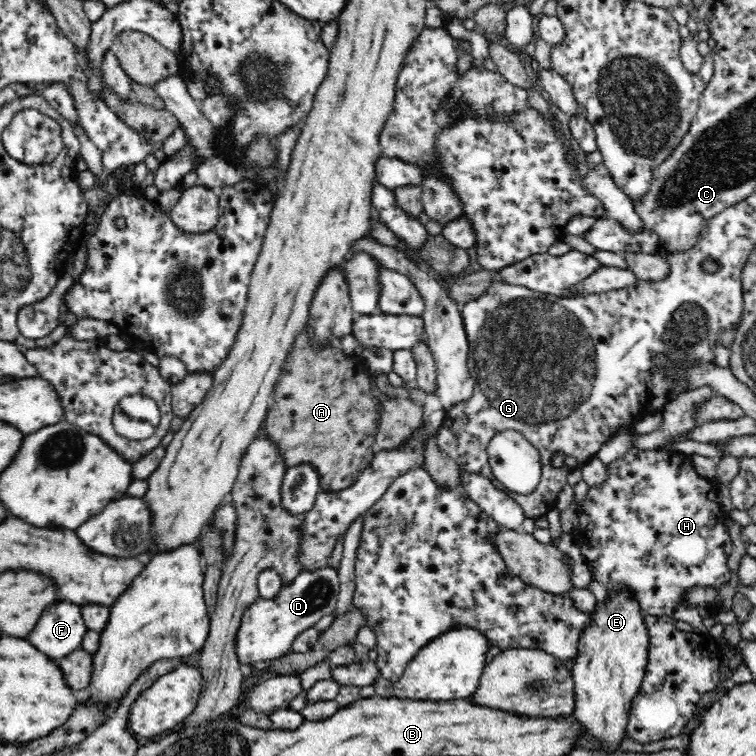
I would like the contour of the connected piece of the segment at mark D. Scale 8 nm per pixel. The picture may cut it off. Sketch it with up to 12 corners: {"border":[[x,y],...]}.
{"border":[[339,573],[301,574],[242,615],[238,662],[262,665],[334,613]]}

